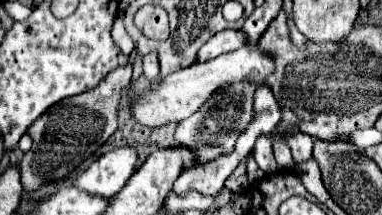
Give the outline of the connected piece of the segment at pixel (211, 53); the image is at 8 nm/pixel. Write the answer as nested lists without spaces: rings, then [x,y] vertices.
[[[220,31],[218,35],[214,35],[210,41],[206,41],[198,55],[196,55],[196,63],[204,63],[204,61],[210,61],[218,55],[224,55],[224,53],[230,53],[234,49],[240,49],[244,47],[244,39],[242,39],[242,33],[238,31]]]

